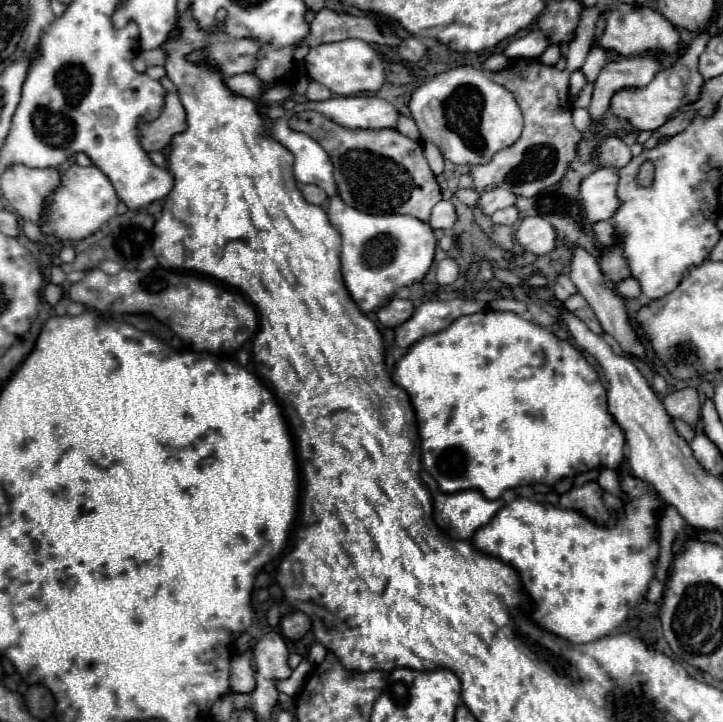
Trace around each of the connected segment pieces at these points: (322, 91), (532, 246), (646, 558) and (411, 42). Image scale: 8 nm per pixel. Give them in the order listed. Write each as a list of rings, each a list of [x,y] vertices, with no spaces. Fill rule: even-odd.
[[[310,82],[308,90],[306,90],[306,98],[308,100],[328,100],[328,98],[332,98],[332,92],[318,82]]]
[[[532,216],[532,218],[524,218],[520,222],[520,226],[516,230],[516,240],[526,252],[532,252],[538,256],[538,254],[546,254],[554,248],[556,234],[554,234],[554,228],[544,218]]]
[[[624,474],[622,488],[628,492],[630,502],[624,506],[624,516],[620,516],[620,522],[612,530],[596,526],[590,522],[590,518],[574,510],[562,510],[548,504],[538,504],[528,498],[516,498],[498,510],[492,522],[482,526],[472,538],[472,546],[476,550],[502,560],[518,572],[520,584],[532,600],[530,620],[572,644],[592,642],[620,626],[640,600],[642,592],[648,588],[648,582],[654,574],[654,560],[658,558],[654,526],[658,524],[656,512],[662,504],[658,502],[656,492],[634,476]]]
[[[408,36],[408,38],[404,38],[404,40],[400,42],[400,46],[398,46],[396,50],[398,50],[398,58],[400,58],[402,62],[416,64],[416,62],[424,56],[426,44],[424,44],[424,40],[420,40],[420,38]]]

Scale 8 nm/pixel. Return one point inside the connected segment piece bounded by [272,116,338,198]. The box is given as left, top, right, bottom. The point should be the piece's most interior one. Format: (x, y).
(312, 165)

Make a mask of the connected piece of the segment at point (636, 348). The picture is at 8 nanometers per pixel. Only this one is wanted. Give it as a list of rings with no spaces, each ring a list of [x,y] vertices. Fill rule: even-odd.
[[[574,246],[572,250],[572,262],[570,262],[570,272],[568,272],[570,280],[574,282],[574,286],[578,288],[578,292],[586,298],[586,302],[590,304],[590,308],[594,310],[596,318],[600,320],[604,332],[612,334],[618,344],[622,346],[624,352],[628,354],[634,354],[634,356],[644,356],[644,348],[640,346],[632,326],[630,326],[630,320],[628,320],[628,314],[626,314],[626,308],[624,308],[624,298],[620,298],[612,288],[608,288],[600,268],[598,268],[598,260],[594,254],[588,254],[588,250],[584,250],[582,246]]]

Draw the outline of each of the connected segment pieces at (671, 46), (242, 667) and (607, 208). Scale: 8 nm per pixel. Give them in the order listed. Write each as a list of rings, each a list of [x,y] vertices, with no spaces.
[[[620,2],[616,8],[606,10],[602,14],[606,26],[604,32],[598,40],[592,42],[592,46],[600,46],[602,50],[618,52],[620,56],[634,56],[634,54],[644,54],[644,52],[676,52],[680,48],[680,36],[676,28],[662,18],[656,10],[650,10],[640,4],[624,4]]]
[[[240,654],[232,660],[230,686],[232,686],[232,692],[250,692],[256,686],[250,654]]]
[[[600,168],[600,170],[588,174],[580,182],[578,200],[590,222],[612,218],[614,210],[618,208],[616,184],[618,184],[618,172],[606,170],[606,168]]]

